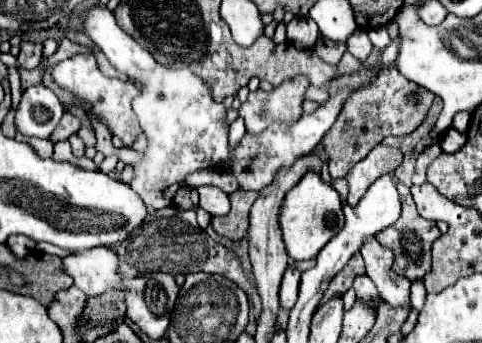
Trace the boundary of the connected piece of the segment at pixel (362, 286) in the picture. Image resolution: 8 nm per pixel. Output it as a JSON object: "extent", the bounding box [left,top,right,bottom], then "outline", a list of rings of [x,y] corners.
{"extent":[352,275,380,301],"outline":[[[364,275],[364,277],[356,277],[352,287],[356,289],[356,299],[358,299],[358,301],[380,299],[380,295],[378,295],[378,291],[376,291],[376,285],[372,283],[372,279],[370,279],[368,275]]]}

